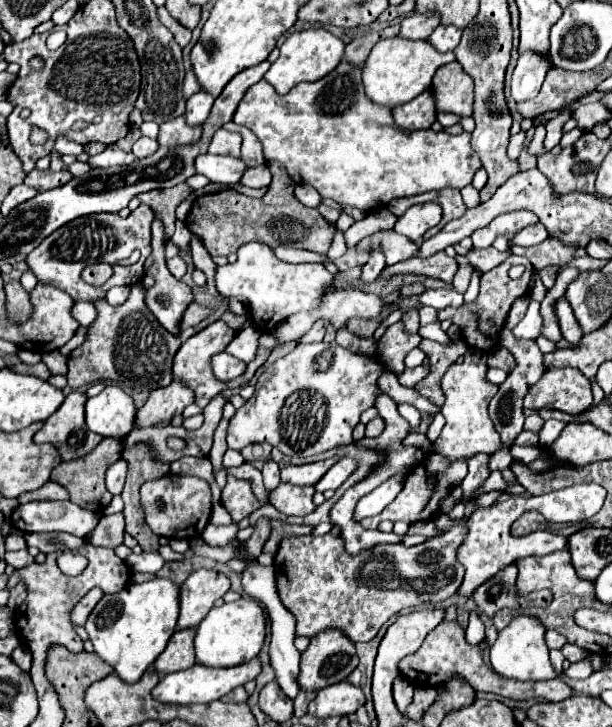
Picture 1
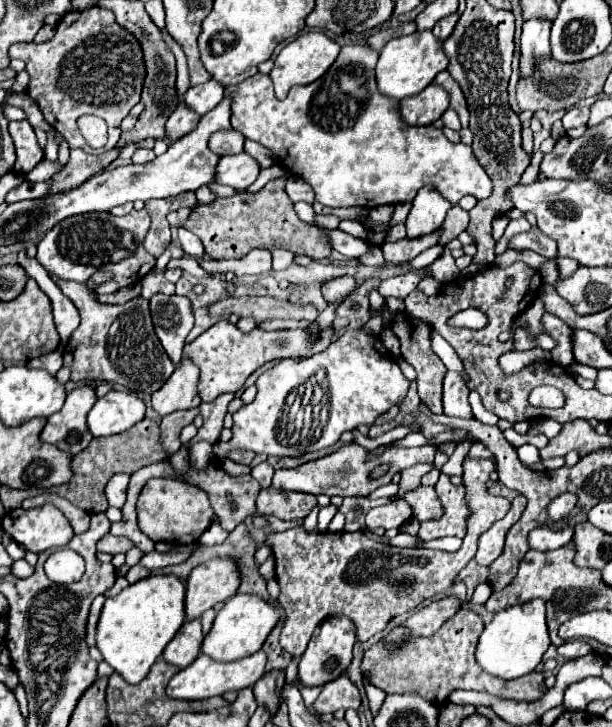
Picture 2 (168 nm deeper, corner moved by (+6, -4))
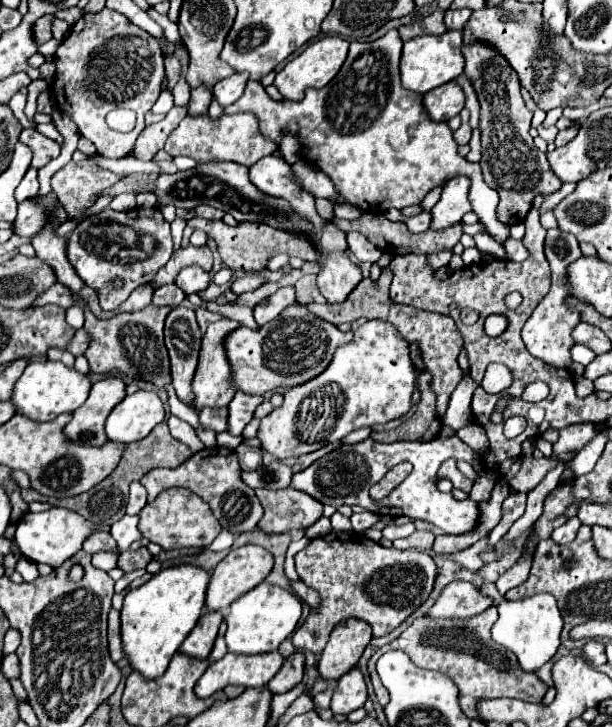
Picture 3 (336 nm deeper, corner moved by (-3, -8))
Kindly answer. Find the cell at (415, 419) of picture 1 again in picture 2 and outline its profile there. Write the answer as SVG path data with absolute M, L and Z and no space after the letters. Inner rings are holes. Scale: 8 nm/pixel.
M364 328L346 330L334 344L330 344L324 352L314 354L306 360L280 360L274 368L266 370L258 382L258 394L252 404L242 406L234 414L234 436L226 444L214 444L214 454L224 458L228 450L242 448L252 450L256 454L266 456L302 456L306 452L322 450L340 440L340 434L346 430L354 430L360 424L372 426L376 416L388 412L394 404L402 402L408 392L408 380L404 378L402 370L398 368L396 360L390 352L380 344L380 336L366 334Z

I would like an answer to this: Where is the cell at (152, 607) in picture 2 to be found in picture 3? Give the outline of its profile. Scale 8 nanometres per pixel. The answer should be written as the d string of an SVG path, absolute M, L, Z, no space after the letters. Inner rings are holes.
M179 564L161 570L149 582L135 590L129 590L129 594L125 596L121 608L123 654L129 660L131 668L139 672L145 680L155 680L163 676L171 656L197 624L203 612L207 584L209 572L191 564Z

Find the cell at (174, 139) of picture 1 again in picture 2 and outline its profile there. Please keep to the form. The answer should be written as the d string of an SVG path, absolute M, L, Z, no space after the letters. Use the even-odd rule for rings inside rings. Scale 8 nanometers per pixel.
M184 100L178 104L178 108L172 112L172 116L166 122L166 132L170 142L178 140L180 136L192 132L192 128L196 128L196 122L200 120L200 116L196 116L196 112L192 112L192 108L188 108L184 104Z

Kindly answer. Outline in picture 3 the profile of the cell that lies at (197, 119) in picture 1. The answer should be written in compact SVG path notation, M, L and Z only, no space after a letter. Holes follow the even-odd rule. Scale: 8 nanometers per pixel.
M233 74L233 76L221 80L221 82L217 82L213 86L213 98L225 108L225 106L233 104L241 96L245 84L247 84L247 76L245 74Z

